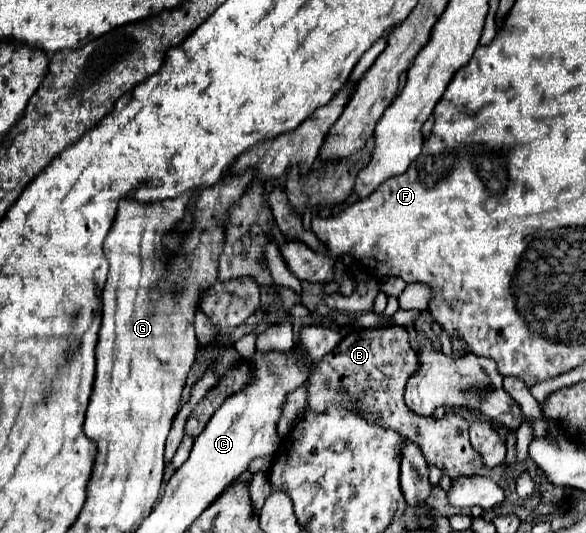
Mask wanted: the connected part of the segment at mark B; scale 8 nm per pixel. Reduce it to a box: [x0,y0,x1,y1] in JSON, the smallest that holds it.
[308,326,482,478]

